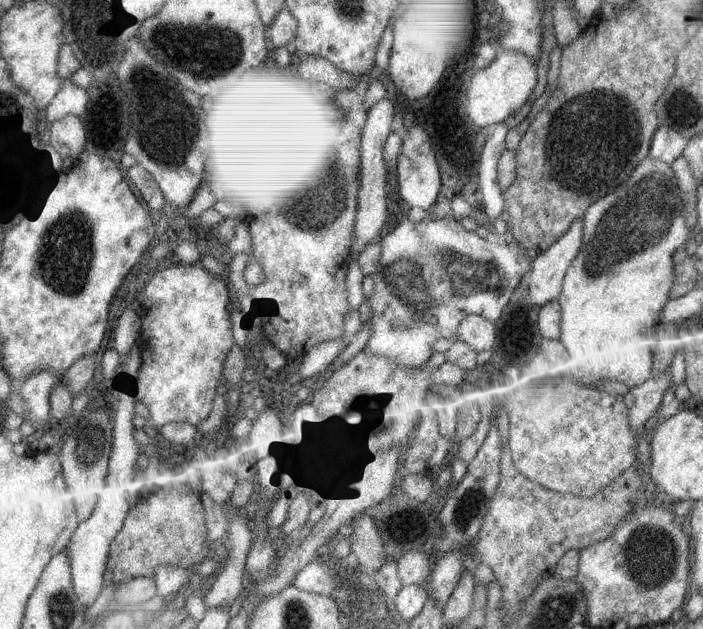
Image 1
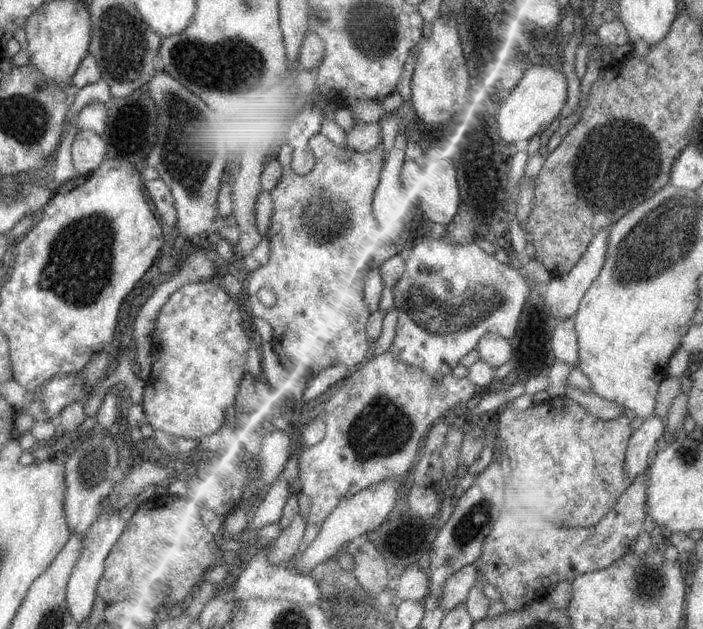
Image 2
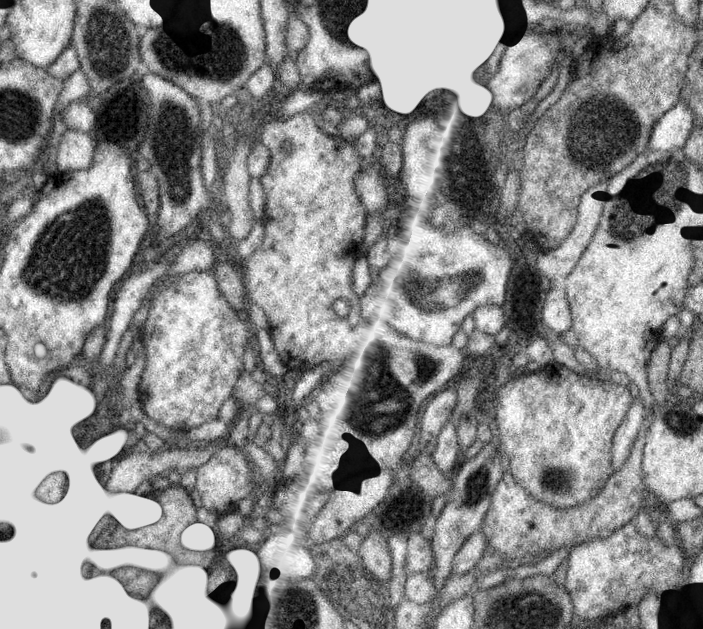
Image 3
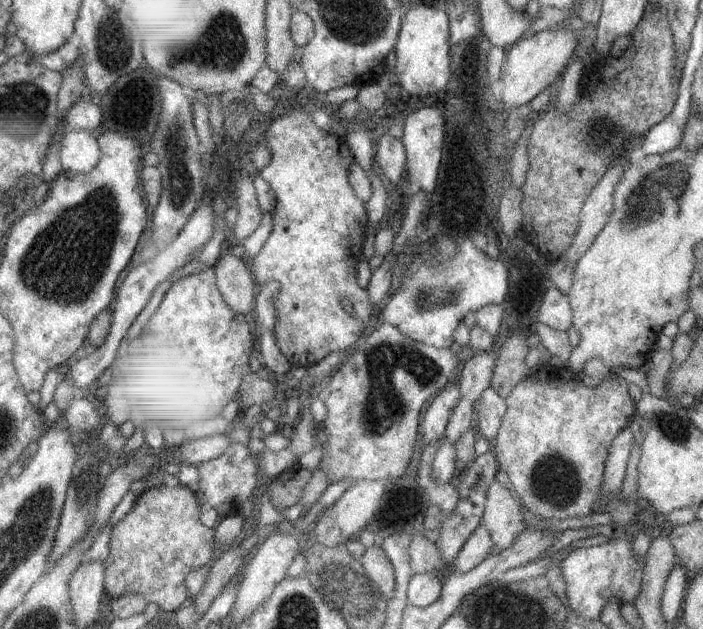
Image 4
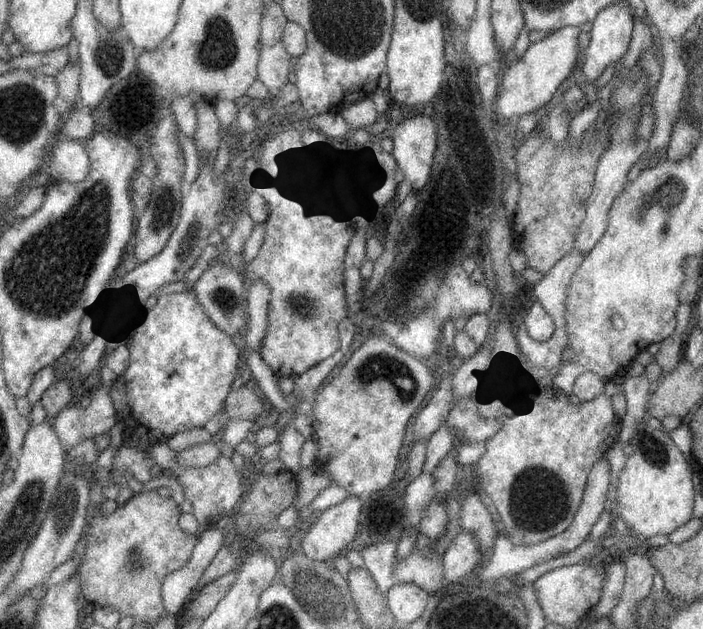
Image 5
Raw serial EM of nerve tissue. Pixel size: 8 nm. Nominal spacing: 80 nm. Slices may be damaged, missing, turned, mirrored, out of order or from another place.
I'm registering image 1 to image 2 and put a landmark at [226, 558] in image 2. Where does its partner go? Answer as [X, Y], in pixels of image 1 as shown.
[229, 547]

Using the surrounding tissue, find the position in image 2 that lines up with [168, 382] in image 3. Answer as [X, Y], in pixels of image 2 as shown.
[174, 392]

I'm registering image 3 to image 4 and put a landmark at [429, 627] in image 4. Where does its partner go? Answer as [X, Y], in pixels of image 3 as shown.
[431, 622]

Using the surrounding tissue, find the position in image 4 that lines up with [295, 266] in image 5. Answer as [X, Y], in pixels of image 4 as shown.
[308, 255]

